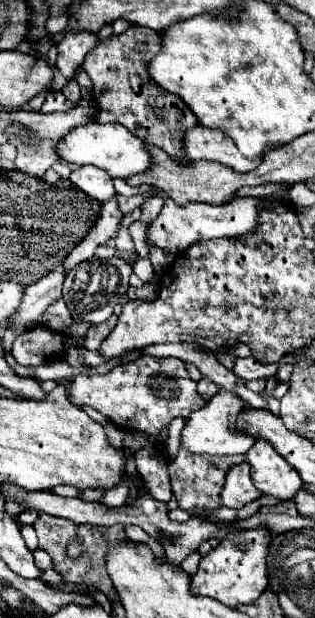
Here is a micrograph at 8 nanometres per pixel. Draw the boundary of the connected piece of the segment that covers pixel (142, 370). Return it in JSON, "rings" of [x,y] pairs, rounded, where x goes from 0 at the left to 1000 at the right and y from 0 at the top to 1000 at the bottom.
{"rings":[[[470,574],[400,591],[375,591],[337,607],[248,607],[222,620],[222,649],[248,659],[279,655],[317,665],[394,697],[444,697],[495,707],[552,675],[597,678],[610,665],[660,652],[660,646],[629,639],[622,617],[597,610],[597,600],[571,581],[502,581]]]}

